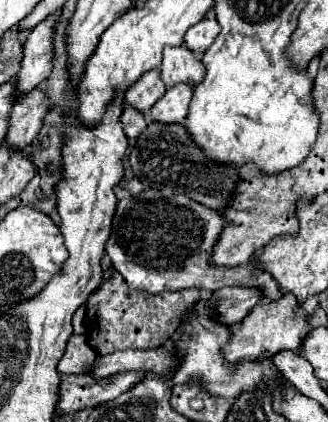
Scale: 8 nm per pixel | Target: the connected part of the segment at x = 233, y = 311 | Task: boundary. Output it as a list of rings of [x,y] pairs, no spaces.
[[[222,287],[212,293],[212,305],[220,315],[220,321],[226,325],[240,323],[254,305],[262,301],[262,293],[258,289],[242,289],[242,287]]]

